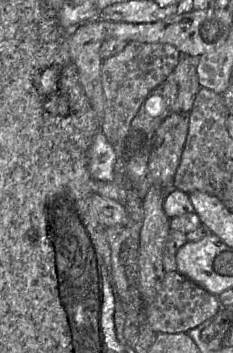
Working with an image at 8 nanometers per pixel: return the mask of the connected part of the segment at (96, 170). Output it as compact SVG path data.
M103 132L95 136L88 154L88 169L94 180L113 181L116 154Z

